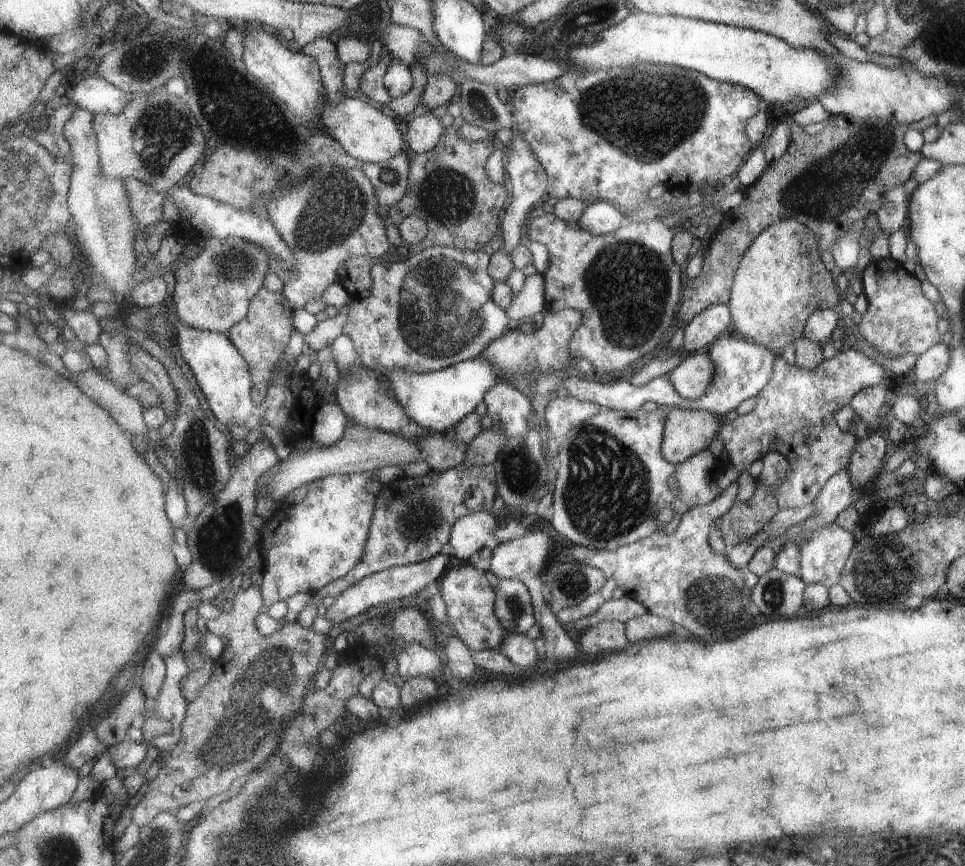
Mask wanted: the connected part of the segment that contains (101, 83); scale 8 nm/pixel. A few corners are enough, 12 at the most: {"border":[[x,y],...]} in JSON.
{"border":[[99,76],[68,88],[69,101],[94,114],[119,114],[128,96]]}

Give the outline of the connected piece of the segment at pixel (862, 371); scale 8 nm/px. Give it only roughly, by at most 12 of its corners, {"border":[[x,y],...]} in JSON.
{"border":[[855,347],[811,370],[777,358],[755,410],[719,432],[719,495],[776,452],[779,509],[811,504],[856,436],[833,414],[889,381]]}

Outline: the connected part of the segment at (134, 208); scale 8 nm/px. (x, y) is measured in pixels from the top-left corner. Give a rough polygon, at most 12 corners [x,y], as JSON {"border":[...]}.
{"border":[[125,179],[139,229],[164,221],[163,194],[149,183]]}

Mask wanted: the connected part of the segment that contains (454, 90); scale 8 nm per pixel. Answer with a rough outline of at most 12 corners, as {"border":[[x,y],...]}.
{"border":[[451,75],[427,76],[420,100],[431,111],[459,94]]}

